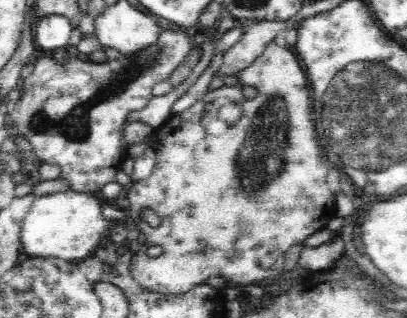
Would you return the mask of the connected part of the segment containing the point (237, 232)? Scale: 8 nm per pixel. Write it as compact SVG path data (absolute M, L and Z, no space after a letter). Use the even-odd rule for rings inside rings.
M275 41L266 45L265 51L249 66L243 68L237 75L235 75L238 81L240 81L239 86L229 87L229 89L219 89L215 91L215 101L217 100L217 95L221 93L227 93L229 91L228 99L234 101L243 108L243 117L235 123L235 127L229 127L223 137L213 137L213 135L208 135L207 131L199 131L197 125L193 125L193 119L197 119L195 111L186 111L189 113L189 119L187 123L179 123L177 129L169 131L167 129L167 124L164 123L160 128L153 132L153 144L152 149L156 153L155 167L151 172L150 176L144 181L137 181L133 184L131 189L129 189L127 199L129 200L129 207L125 210L127 217L133 219L135 223L135 228L139 229L139 233L145 235L144 248L153 247L153 245L159 245L162 249L162 253L157 257L150 257L144 251L136 253L132 256L131 260L131 274L135 278L135 281L139 285L142 285L145 290L155 291L157 293L163 294L180 294L187 293L191 291L195 286L205 283L209 277L223 277L235 285L249 285L253 284L253 281L261 281L261 279L267 279L267 277L273 277L277 273L282 273L283 269L281 263L283 263L283 255L288 249L291 249L293 245L302 244L309 235L319 229L325 228L332 217L335 217L335 196L329 188L327 183L327 176L331 168L329 158L326 154L322 153L321 146L318 144L318 138L316 137L316 129L314 122L319 123L319 109L317 105L312 105L309 101L309 85L307 85L307 77L305 77L305 72L299 66L295 54L291 50L287 50L286 47L279 47L275 44ZM241 85L249 85L255 90L254 97L246 97L243 99L241 95ZM143 207L149 207L153 209L161 223L159 227L153 228L149 227L147 223L141 222L139 220L139 211Z

